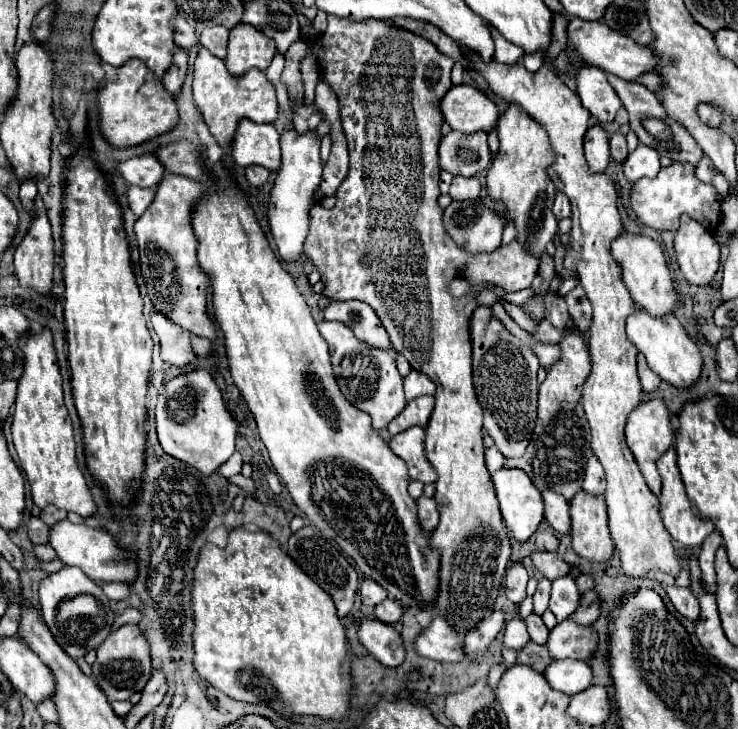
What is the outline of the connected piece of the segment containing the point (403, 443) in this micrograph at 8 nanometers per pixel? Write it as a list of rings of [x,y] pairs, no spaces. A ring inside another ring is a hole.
[[[414,426],[392,436],[390,448],[408,464],[412,480],[420,480],[424,484],[436,482],[436,470],[424,454],[424,428]]]

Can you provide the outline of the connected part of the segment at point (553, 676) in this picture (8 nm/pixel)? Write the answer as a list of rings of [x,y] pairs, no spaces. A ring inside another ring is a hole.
[[[554,660],[544,672],[550,686],[564,694],[578,694],[592,682],[592,670],[584,660]]]

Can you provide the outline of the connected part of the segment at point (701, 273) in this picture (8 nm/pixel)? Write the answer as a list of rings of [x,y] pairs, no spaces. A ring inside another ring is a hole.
[[[684,216],[674,238],[674,248],[686,280],[692,286],[708,286],[720,268],[720,246],[712,232]]]

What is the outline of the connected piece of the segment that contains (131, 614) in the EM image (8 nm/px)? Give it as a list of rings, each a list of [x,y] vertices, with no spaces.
[[[128,606],[116,620],[114,620],[114,630],[118,630],[120,626],[124,626],[124,624],[130,624],[130,622],[134,622],[134,624],[138,624],[140,622],[140,610],[138,608],[132,608],[132,606]]]

